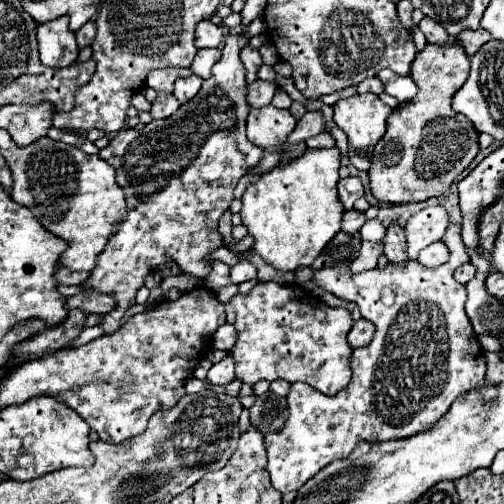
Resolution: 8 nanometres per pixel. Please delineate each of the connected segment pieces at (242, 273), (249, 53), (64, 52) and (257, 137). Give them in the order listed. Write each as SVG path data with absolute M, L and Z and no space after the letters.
M243 260L243 262L235 264L235 266L231 266L229 274L231 274L231 282L233 284L241 284L245 280L253 280L257 276L257 268L255 268L255 264Z
M245 46L245 48L241 50L241 62L243 62L245 68L247 68L247 82L253 82L253 80L257 78L259 66L263 64L263 58L261 58L259 50L255 50L255 48L251 48L251 46Z
M61 16L57 20L37 26L37 42L41 62L45 66L67 68L77 60L79 46L75 34L69 30L69 18Z
M270 104L250 110L246 134L255 146L263 150L279 150L279 146L283 146L295 127L296 120L289 111L282 111Z

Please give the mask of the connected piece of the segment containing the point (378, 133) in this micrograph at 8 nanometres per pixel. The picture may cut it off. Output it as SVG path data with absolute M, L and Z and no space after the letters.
M355 94L351 98L345 98L333 106L333 122L347 134L349 140L349 162L357 168L367 172L371 166L371 156L375 144L383 138L385 134L385 120L391 114L391 108L379 100L375 94Z

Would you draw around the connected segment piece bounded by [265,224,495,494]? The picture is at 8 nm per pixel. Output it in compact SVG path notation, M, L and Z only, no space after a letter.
M451 224L445 232L449 240L449 262L439 268L425 268L419 262L411 260L405 266L389 264L385 270L367 270L361 274L349 274L345 268L321 268L313 274L313 282L323 290L335 294L341 300L353 302L361 308L363 318L375 324L375 336L371 344L353 350L351 354L351 382L333 396L319 394L309 384L295 382L287 396L289 418L287 426L281 432L265 436L271 474L271 484L281 492L299 490L309 478L313 478L321 468L333 460L347 458L359 442L383 442L391 438L409 438L421 430L429 430L437 418L451 408L453 400L481 388L489 398L495 394L493 388L483 388L485 384L485 354L471 328L471 322L465 314L465 286L453 278L453 272L463 262L469 262L467 248L461 240L461 226Z

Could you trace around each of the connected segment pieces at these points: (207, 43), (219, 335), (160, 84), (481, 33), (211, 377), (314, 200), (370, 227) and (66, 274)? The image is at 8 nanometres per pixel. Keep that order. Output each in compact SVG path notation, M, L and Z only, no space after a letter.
M202 20L195 30L195 46L201 48L216 48L223 41L222 28L209 20Z
M223 324L213 336L213 348L229 352L235 346L235 338L237 338L237 332L235 332L233 324Z
M168 67L151 70L147 76L147 88L153 88L157 92L173 92L173 84L177 78L185 78L192 74L190 68Z
M479 28L479 30L463 30L457 40L461 42L461 46L465 48L467 56L473 56L485 42L491 40L491 34L487 34L487 30Z
M227 356L221 362L217 362L209 370L209 374L207 374L207 382L217 384L217 386L225 386L225 384L229 384L233 380L235 380L235 364L233 364L233 358L231 356Z
M339 148L323 150L305 150L303 156L295 158L291 164L277 166L265 172L257 182L253 182L243 194L241 218L249 234L255 238L253 250L273 268L283 272L295 272L297 268L311 266L315 258L323 252L323 246L341 230L341 218L345 214L343 204L337 196L339 182Z
M367 220L361 228L361 238L369 240L369 242L381 242L383 234L385 234L385 226L379 220Z
M61 266L55 276L57 276L57 280L61 284L83 284L89 278L89 274L91 272L71 272L71 270L67 270L67 268Z

